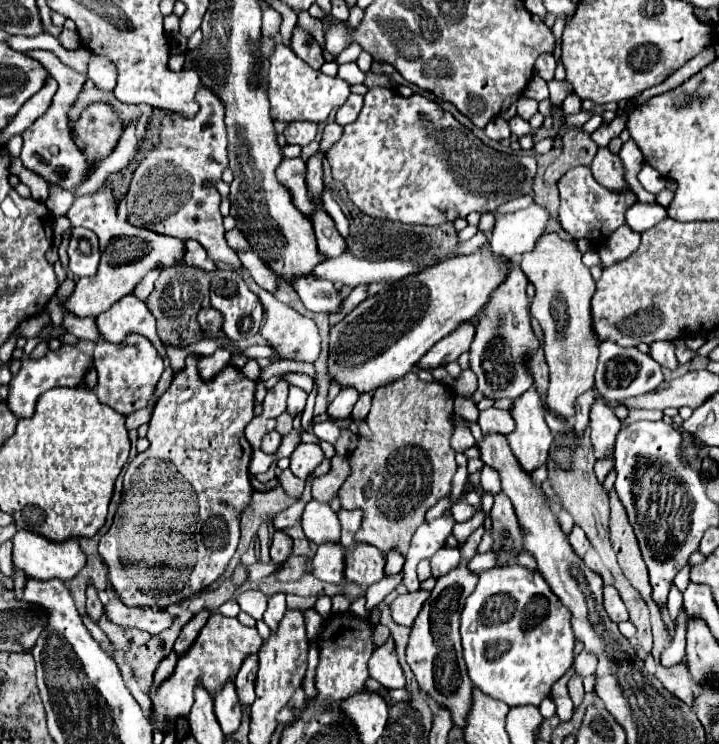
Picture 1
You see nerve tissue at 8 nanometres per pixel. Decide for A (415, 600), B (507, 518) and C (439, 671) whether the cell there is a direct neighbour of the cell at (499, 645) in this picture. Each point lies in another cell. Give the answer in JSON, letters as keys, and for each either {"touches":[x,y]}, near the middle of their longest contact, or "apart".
{"A":"apart","B":{"touches":[506,564]},"C":{"touches":[460,634]}}

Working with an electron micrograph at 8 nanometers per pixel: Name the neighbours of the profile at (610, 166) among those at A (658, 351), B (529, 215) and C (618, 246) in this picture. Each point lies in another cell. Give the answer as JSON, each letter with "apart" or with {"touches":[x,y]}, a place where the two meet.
{"A":"apart","B":"apart","C":"apart"}

